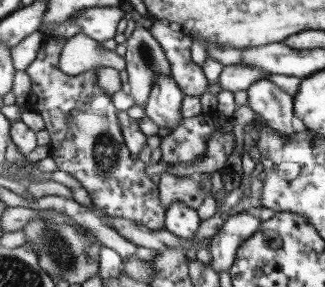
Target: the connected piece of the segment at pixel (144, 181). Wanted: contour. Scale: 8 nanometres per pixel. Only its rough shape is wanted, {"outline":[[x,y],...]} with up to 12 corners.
{"outline":[[66,39],[24,72],[50,158],[111,217],[162,229],[165,209],[130,158],[96,69],[70,78]]}

